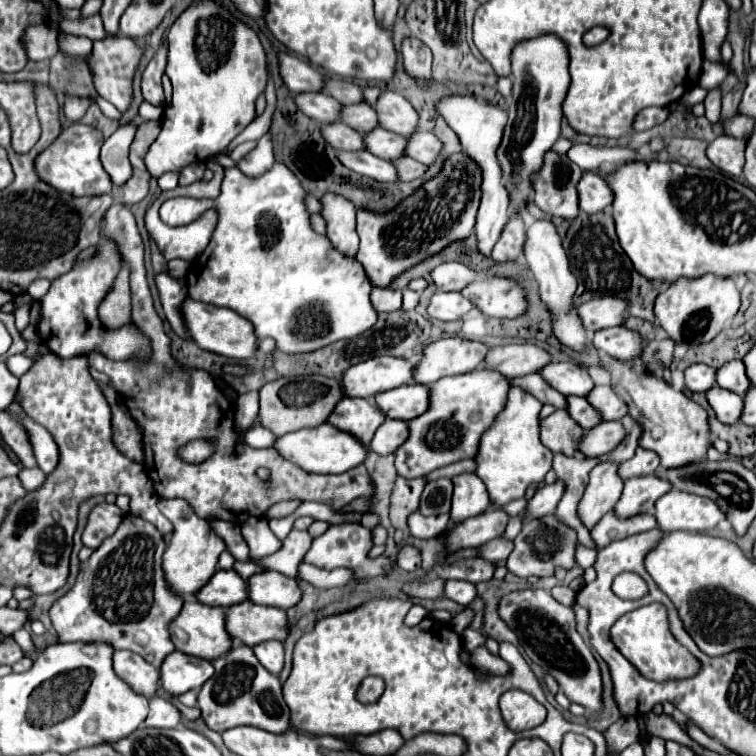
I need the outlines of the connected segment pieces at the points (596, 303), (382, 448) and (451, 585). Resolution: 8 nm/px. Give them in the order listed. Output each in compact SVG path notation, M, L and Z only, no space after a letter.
M595 298L575 308L585 330L591 326L619 326L625 318L627 302L619 298Z
M385 420L371 440L371 450L385 456L395 452L405 440L407 440L407 424L403 420Z
M447 580L445 582L445 596L459 602L461 606L467 606L477 598L477 588L469 582L459 582L459 580Z

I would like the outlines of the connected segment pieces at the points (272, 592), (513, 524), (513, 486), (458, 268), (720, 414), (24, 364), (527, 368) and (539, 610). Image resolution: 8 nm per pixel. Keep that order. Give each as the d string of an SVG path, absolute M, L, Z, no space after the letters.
M267 570L263 574L255 574L247 582L249 600L261 606L277 606L277 608L293 608L301 602L301 588L295 578L289 578L281 572Z
M523 514L511 518L509 524L507 524L507 528L505 528L505 532L503 532L503 538L505 538L505 540L515 540L515 536L517 536L519 530L521 530L521 524L523 524Z
M513 386L509 390L509 400L505 410L497 416L493 426L483 434L479 452L477 452L477 476L485 482L489 498L495 508L503 508L505 504L525 498L525 492L531 484L541 484L545 474L551 470L553 452L545 448L539 440L539 410L543 404L535 400L535 396Z
M447 262L431 272L431 282L439 292L451 292L451 290L463 290L469 282L477 280L479 276L481 274L463 266L461 262Z
M713 386L707 392L707 400L709 400L711 408L715 410L719 422L723 422L723 424L737 424L739 422L739 414L743 412L743 396L723 390L719 386Z
M23 354L11 356L11 358L7 360L7 368L9 368L11 374L15 374L15 376L23 376L23 374L31 368L31 358L27 358L27 356L23 356Z
M511 344L511 346L495 346L489 350L485 364L507 378L519 378L523 374L539 372L553 356L537 346L537 344Z
M533 588L503 596L499 614L519 636L519 642L523 644L529 658L533 662L539 662L539 666L559 682L559 688L571 702L581 704L591 712L599 712L603 708L601 670L591 648L575 628L575 612L571 606L559 604L547 590Z

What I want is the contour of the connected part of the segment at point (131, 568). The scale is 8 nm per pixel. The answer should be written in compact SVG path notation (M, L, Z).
M125 514L117 532L81 564L71 592L51 606L49 614L59 642L107 642L115 650L131 650L159 668L163 658L175 652L167 624L183 606L183 598L173 594L163 580L163 552L165 542L159 530L139 516Z

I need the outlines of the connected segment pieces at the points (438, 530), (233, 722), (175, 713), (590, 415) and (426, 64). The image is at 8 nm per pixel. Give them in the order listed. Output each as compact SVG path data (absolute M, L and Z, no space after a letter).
M413 512L409 516L411 536L415 536L415 538L439 538L447 530L447 526L449 526L449 514L425 518L423 514Z
M237 644L235 650L213 660L213 666L215 674L203 684L197 696L197 706L207 728L219 734L235 726L255 726L271 734L285 734L291 728L291 712L283 700L281 682L255 658L253 648Z
M155 696L149 700L149 716L143 724L151 728L177 728L181 724L181 712L169 700Z
M567 396L567 412L571 414L571 418L575 418L577 424L581 424L585 430L591 430L595 428L601 418L599 418L599 412L581 396Z
M405 38L401 42L403 66L415 78L431 78L431 50L419 42L419 38Z

